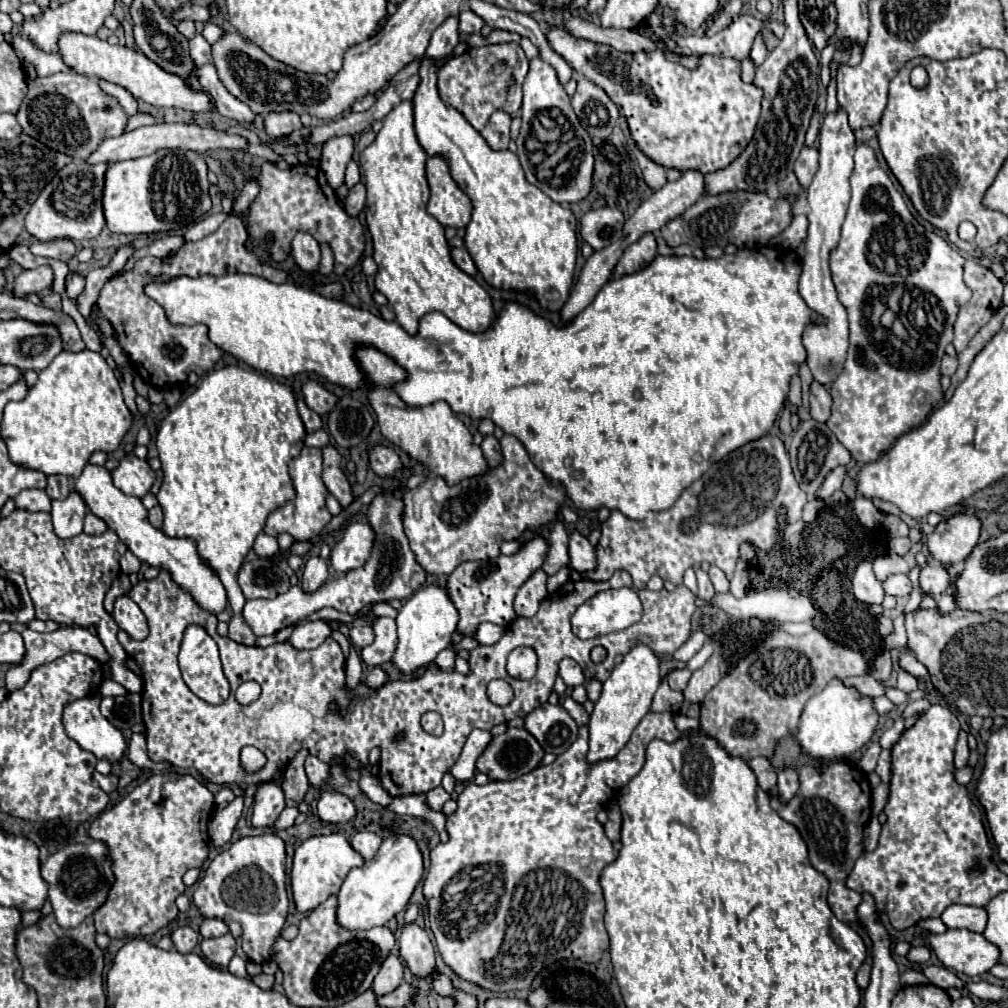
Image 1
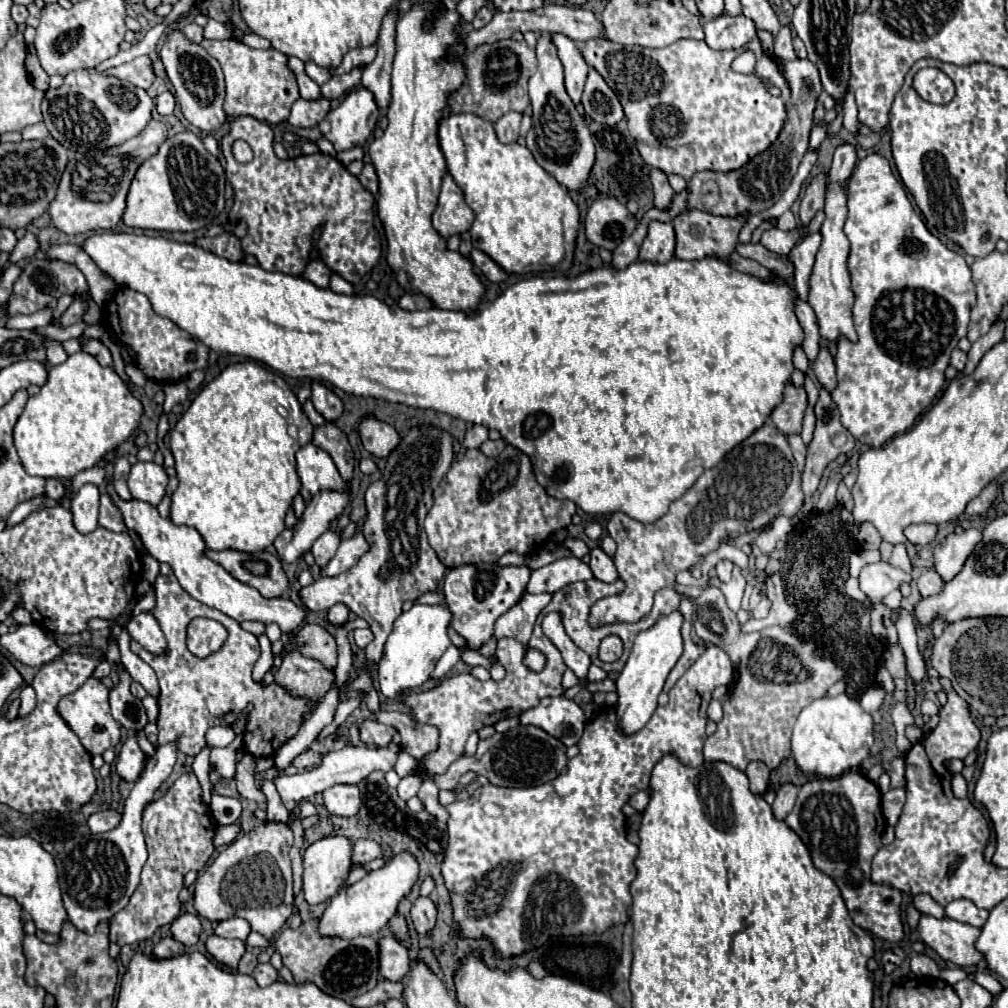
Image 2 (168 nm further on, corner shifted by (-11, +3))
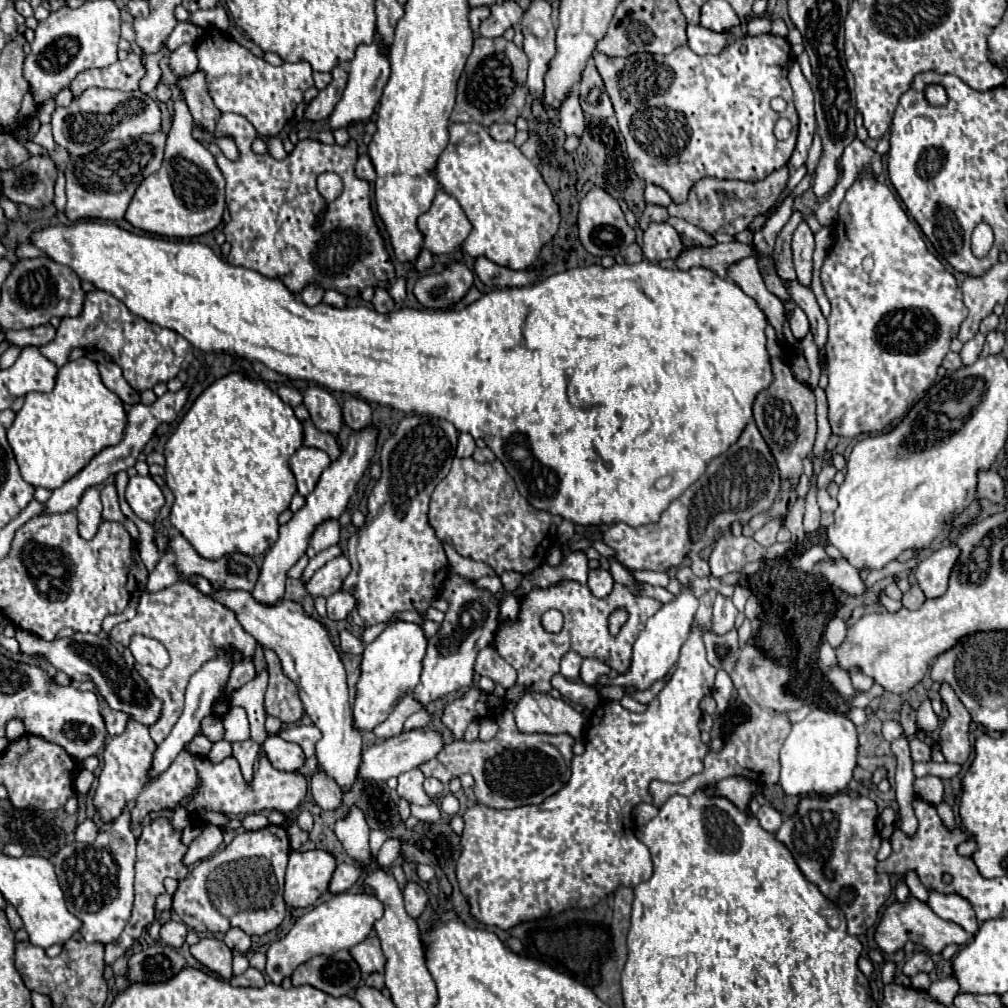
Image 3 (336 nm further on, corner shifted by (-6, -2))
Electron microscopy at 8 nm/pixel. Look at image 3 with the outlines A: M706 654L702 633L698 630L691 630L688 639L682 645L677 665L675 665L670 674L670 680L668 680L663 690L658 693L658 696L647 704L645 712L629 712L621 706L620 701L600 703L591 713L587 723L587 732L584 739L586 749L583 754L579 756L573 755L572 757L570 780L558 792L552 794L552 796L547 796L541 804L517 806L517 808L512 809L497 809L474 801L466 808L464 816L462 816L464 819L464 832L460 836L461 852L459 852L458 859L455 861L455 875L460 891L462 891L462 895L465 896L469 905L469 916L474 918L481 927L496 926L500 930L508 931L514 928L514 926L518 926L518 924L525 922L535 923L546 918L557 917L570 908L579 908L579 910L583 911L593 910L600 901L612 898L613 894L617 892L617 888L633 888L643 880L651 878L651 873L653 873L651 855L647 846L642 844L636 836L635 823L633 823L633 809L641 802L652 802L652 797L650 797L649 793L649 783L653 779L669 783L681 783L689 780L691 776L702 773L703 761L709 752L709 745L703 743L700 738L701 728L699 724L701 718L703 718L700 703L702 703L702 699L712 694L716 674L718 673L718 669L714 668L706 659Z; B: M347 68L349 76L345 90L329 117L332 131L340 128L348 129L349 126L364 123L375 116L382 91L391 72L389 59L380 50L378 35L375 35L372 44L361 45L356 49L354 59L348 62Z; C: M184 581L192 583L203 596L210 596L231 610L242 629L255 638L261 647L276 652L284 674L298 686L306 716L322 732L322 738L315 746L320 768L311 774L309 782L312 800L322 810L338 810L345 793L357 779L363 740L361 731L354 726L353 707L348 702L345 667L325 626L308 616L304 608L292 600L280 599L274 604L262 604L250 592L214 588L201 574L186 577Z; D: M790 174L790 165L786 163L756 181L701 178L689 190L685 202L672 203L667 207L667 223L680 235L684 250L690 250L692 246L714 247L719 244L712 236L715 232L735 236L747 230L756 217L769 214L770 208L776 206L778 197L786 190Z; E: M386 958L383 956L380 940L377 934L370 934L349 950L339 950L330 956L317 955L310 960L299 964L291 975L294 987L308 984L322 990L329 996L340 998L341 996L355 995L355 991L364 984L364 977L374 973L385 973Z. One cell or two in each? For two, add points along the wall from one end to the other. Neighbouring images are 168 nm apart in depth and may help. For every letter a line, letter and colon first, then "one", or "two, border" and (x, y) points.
A: one
B: one
C: two, border (320, 766), (332, 778), (345, 792)
D: two, border (669, 217), (681, 217), (711, 234)
E: two, border (349, 951), (357, 964), (364, 976)

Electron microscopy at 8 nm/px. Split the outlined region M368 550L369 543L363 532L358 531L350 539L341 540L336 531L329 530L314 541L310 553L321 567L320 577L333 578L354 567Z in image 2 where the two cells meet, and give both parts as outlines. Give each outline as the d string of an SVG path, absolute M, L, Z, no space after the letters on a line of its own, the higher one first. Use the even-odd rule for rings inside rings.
M329 530L323 533L323 535L320 535L320 537L314 541L312 549L310 550L310 553L315 559L315 563L319 565L319 567L324 567L335 555L335 552L337 552L340 542L341 539L339 539L339 534L336 533L336 531Z
M358 531L350 539L343 539L335 555L324 567L321 567L320 577L333 578L345 573L359 562L361 556L369 550L369 543L365 540L363 532Z

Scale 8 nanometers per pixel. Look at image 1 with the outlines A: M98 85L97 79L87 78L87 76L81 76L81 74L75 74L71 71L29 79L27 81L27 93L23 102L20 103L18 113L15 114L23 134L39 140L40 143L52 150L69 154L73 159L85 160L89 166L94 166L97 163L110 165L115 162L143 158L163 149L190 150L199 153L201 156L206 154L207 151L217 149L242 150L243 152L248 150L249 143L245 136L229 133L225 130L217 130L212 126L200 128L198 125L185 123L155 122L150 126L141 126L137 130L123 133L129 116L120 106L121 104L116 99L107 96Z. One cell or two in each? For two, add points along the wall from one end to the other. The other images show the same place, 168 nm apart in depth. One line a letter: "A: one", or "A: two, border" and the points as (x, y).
A: two, border (122, 132), (117, 136), (106, 137), (84, 159)

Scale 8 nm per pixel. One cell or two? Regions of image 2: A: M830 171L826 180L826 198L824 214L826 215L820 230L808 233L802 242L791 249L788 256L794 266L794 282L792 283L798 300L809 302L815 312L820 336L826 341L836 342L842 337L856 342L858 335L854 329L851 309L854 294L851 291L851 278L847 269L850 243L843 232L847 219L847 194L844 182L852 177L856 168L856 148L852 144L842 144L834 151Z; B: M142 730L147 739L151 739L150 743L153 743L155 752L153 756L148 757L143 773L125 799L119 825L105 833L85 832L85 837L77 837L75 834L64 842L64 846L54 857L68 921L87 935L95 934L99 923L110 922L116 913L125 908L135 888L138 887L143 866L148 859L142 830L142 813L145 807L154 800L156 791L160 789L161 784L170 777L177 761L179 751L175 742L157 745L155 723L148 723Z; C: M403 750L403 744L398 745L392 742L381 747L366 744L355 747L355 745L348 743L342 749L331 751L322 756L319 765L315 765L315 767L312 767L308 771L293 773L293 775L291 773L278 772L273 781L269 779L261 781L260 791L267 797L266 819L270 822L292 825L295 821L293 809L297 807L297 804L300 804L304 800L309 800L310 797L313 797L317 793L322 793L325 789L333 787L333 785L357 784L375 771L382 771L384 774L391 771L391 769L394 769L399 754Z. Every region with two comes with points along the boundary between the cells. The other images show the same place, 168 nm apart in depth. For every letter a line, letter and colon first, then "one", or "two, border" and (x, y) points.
A: two, border (820, 230), (821, 241), (808, 280), (808, 301)
B: one
C: two, border (272, 781), (288, 813), (286, 823)

